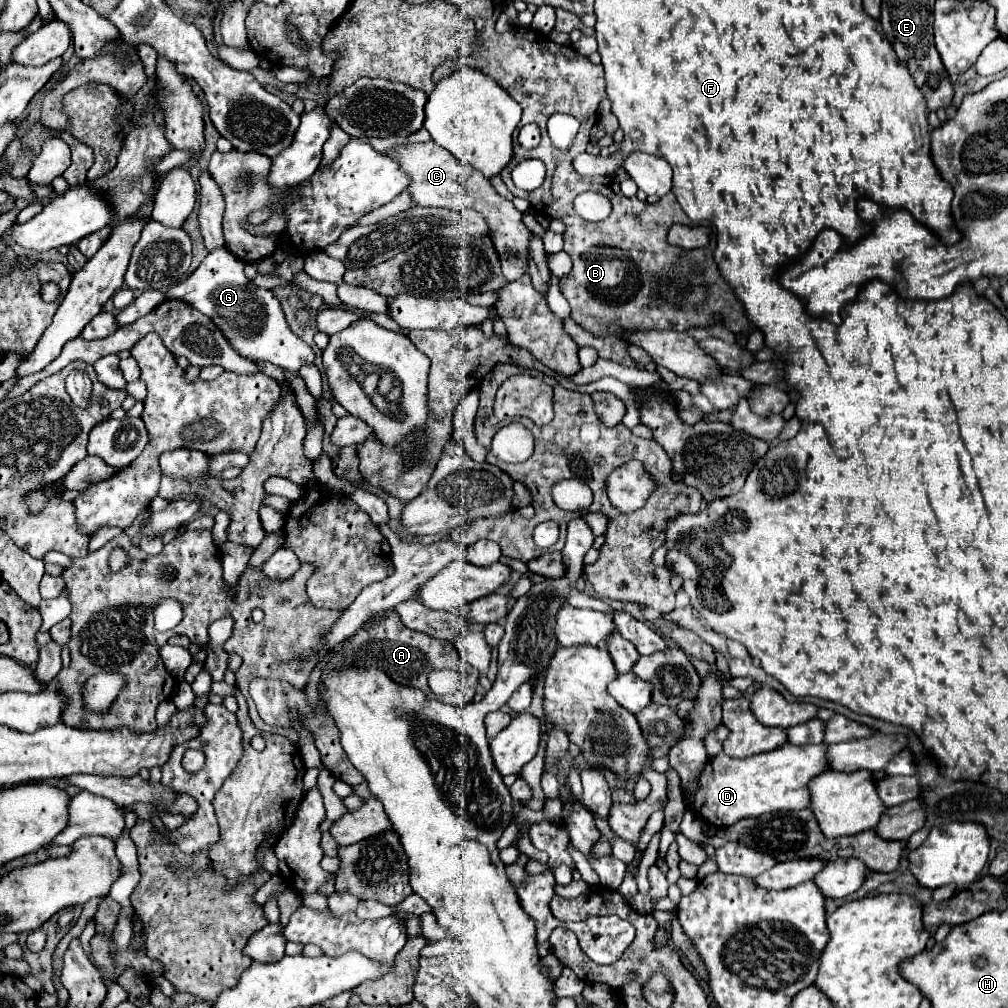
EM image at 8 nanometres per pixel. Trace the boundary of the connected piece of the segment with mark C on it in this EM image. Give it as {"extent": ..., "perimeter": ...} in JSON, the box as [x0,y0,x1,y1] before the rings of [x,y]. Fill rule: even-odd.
{"extent":[386,141,530,281],"perimeter":[[[434,141],[428,143],[406,143],[390,149],[386,153],[390,159],[394,159],[400,169],[410,177],[410,185],[406,191],[412,197],[412,205],[420,207],[446,207],[446,209],[456,209],[460,211],[460,205],[468,209],[486,209],[486,223],[492,231],[492,241],[496,245],[496,251],[502,261],[504,277],[508,281],[516,281],[526,273],[528,267],[528,237],[530,231],[522,223],[522,213],[512,205],[512,201],[504,199],[494,191],[488,179],[484,179],[482,173],[476,173],[470,165],[458,165],[458,161],[440,145]]]}

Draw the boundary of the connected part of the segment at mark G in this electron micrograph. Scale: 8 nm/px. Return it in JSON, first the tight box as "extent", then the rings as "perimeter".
{"extent":[166,247,314,373],"perimeter":[[[226,247],[212,249],[200,267],[186,281],[172,287],[166,297],[186,301],[200,313],[212,317],[230,345],[250,361],[270,361],[290,373],[298,373],[302,365],[314,363],[314,349],[292,333],[278,299],[268,289],[252,285],[244,275],[244,263]]]}

